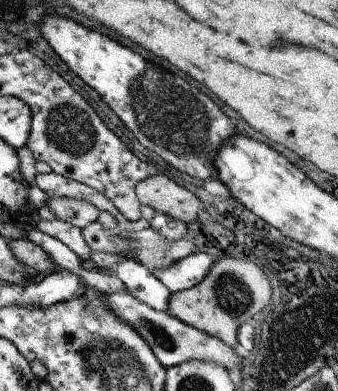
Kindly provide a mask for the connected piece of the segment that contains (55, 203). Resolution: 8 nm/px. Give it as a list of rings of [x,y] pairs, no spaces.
[[[48,197],[45,205],[54,214],[56,220],[68,222],[79,229],[94,222],[99,213],[99,210],[90,202],[80,198]]]

